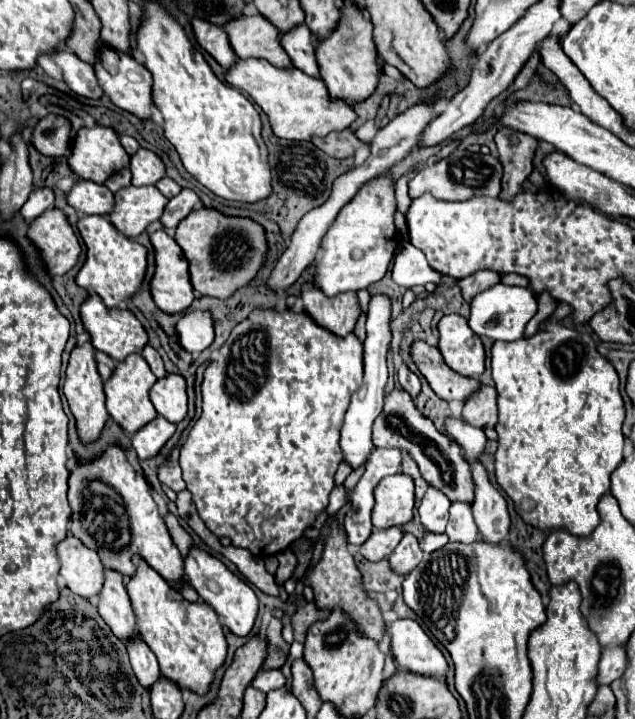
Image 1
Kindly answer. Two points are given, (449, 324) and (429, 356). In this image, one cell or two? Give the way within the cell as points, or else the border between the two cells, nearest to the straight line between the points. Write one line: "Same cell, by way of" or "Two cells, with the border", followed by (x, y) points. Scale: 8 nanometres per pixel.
Two cells, with the border (437, 347), (444, 358), (445, 364), (450, 369), (453, 369), (453, 372), (460, 373), (464, 377), (478, 379)

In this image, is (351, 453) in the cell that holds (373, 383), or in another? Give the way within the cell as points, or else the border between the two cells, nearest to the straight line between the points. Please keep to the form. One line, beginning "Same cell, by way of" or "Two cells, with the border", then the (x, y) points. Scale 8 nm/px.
Same cell, by way of (357, 444)

